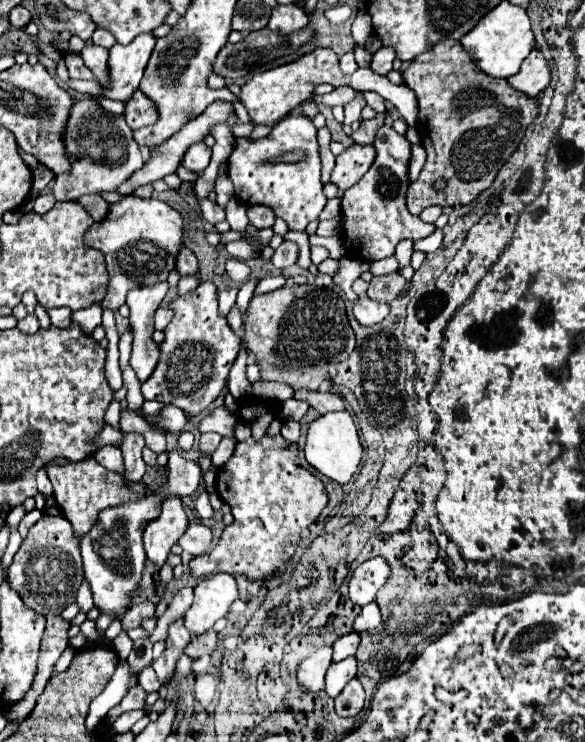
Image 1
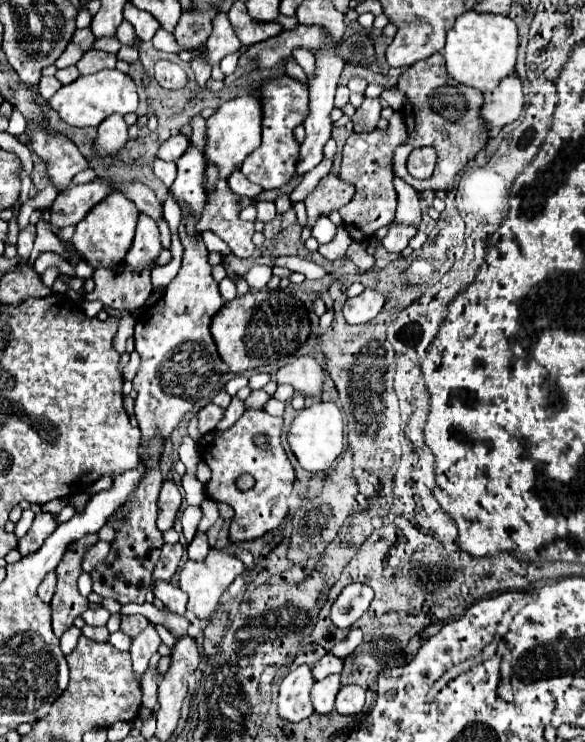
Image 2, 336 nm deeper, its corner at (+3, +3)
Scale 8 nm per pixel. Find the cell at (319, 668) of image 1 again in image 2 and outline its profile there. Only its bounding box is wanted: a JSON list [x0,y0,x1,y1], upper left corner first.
[279,665,315,721]

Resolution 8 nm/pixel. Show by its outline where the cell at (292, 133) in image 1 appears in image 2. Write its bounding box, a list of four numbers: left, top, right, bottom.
[241,77,309,189]

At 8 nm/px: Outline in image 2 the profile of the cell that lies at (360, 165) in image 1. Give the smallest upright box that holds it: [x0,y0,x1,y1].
[305,173,355,225]

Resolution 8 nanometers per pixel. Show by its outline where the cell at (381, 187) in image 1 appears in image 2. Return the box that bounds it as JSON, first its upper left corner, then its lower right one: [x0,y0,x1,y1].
[351,97,381,133]

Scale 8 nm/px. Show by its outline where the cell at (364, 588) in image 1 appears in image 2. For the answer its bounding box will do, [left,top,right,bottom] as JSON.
[331,583,373,627]

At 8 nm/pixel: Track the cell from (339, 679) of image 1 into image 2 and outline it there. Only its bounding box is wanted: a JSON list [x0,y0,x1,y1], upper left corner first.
[311,675,341,715]

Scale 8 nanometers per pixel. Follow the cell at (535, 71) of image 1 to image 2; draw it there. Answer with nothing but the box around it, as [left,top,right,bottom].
[481,75,523,129]

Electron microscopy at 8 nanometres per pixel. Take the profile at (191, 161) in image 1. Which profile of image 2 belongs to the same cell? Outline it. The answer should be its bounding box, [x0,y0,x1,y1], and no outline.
[159,135,189,161]

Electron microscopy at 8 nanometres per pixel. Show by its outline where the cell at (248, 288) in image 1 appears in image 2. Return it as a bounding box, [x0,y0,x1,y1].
[257,201,275,221]

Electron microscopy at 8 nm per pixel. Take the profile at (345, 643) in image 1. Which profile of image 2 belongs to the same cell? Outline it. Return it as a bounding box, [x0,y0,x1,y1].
[313,653,343,681]

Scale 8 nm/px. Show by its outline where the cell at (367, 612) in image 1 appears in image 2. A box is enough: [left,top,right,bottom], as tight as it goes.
[331,627,363,659]

